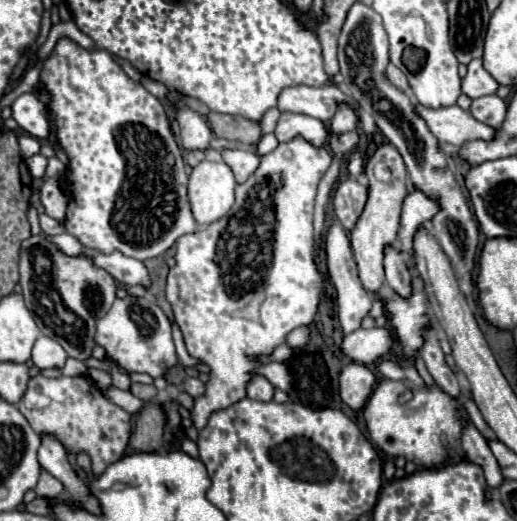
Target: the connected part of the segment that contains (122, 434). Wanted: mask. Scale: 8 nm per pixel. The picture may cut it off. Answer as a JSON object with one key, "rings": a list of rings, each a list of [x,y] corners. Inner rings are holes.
{"rings":[[[37,374],[29,384],[35,386],[39,394],[51,398],[51,404],[43,410],[27,410],[23,402],[17,404],[37,434],[55,434],[71,452],[87,452],[91,456],[95,476],[125,454],[131,438],[131,414],[111,404],[87,376],[45,378],[43,374]]]}

